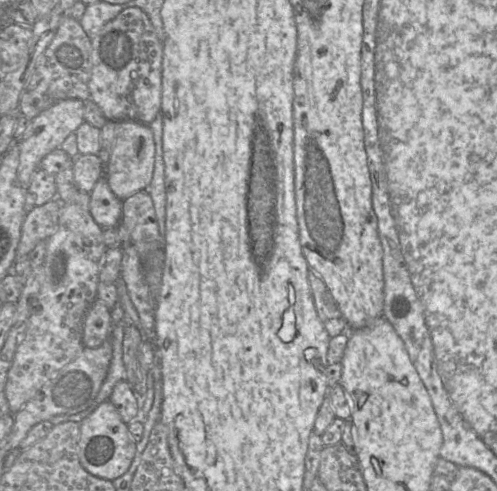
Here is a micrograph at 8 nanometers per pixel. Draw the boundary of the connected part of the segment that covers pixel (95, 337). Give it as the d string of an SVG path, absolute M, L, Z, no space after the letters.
M96 299L88 308L82 332L84 347L95 348L110 338L113 323L108 307L99 299Z

